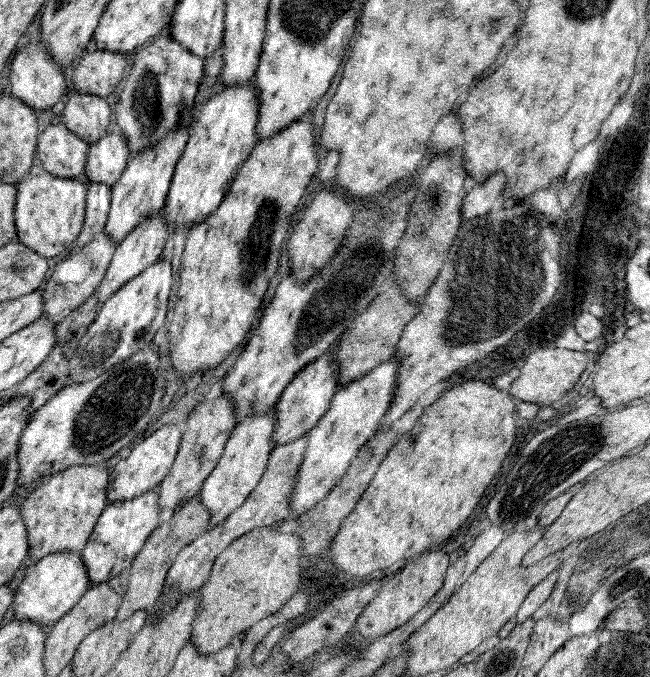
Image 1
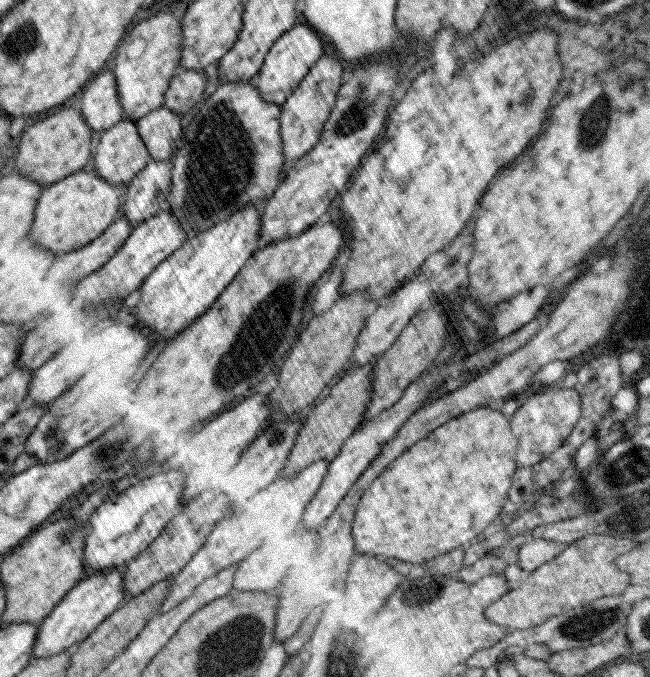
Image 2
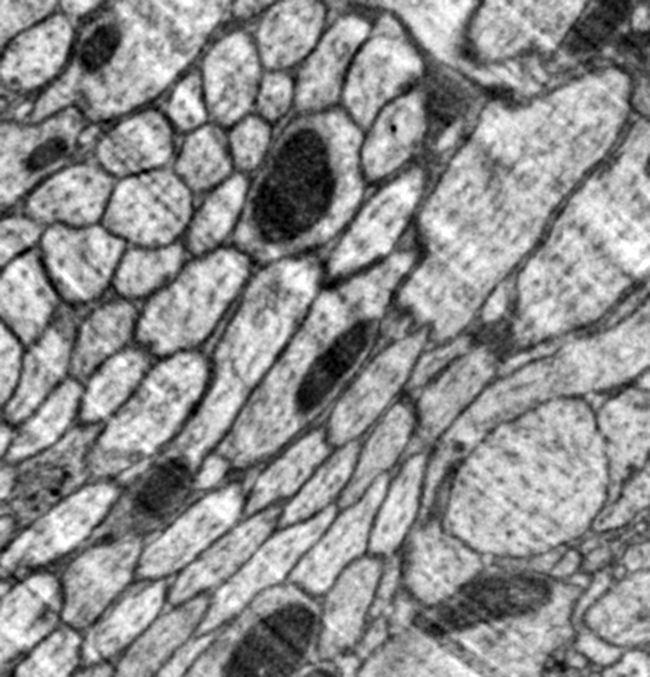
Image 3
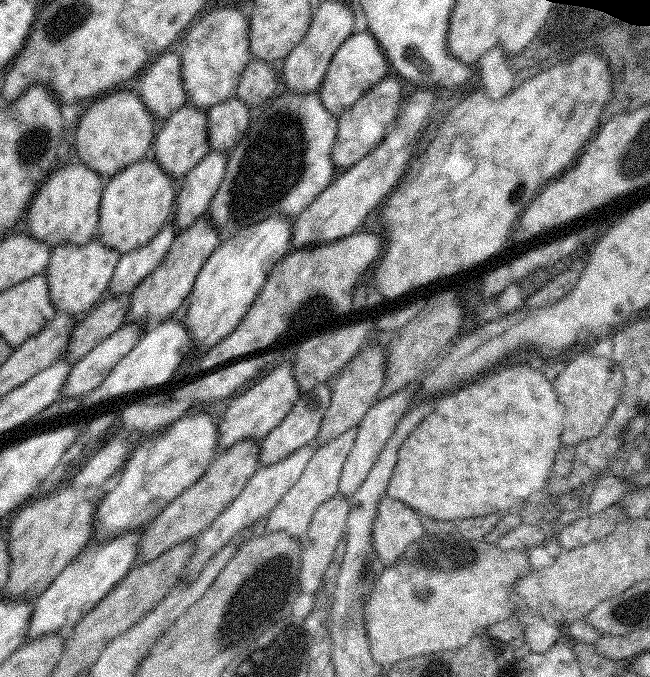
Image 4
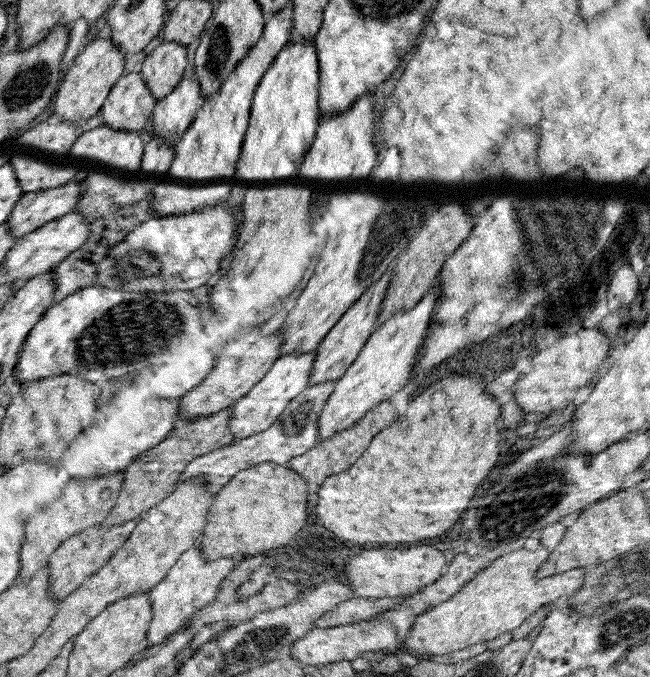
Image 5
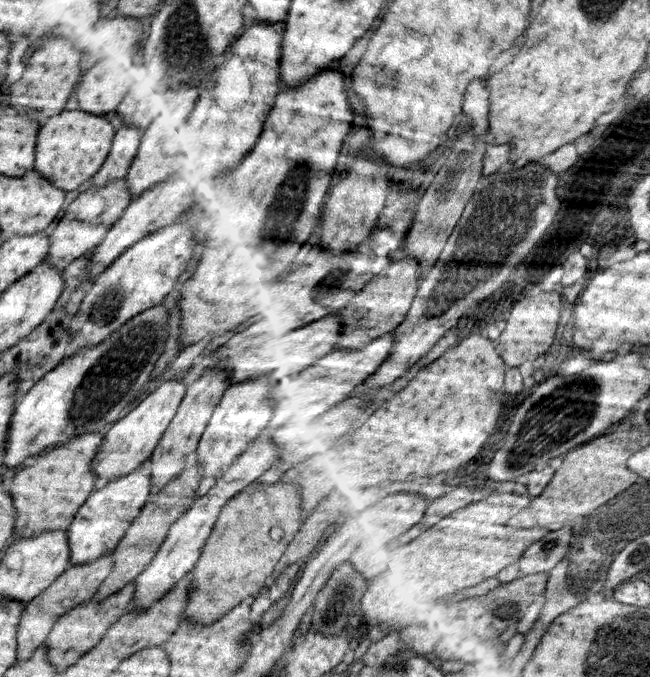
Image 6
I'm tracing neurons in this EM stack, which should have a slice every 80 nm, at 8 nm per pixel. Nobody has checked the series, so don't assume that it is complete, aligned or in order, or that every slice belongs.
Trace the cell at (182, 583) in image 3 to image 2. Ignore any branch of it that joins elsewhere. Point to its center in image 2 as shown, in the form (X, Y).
(187, 533)

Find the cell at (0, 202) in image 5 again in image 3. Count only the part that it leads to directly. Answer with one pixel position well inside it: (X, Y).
(25, 295)

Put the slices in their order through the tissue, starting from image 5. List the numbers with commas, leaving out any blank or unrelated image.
5, 1, 6, 2, 4, 3

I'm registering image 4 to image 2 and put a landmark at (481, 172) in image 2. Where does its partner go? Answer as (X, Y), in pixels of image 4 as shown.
(536, 173)

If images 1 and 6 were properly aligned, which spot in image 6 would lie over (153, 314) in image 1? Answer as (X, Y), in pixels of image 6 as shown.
(185, 258)

